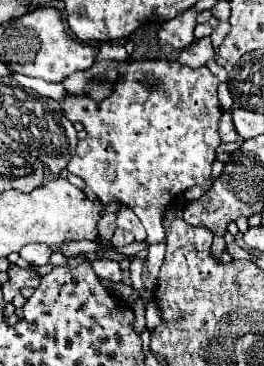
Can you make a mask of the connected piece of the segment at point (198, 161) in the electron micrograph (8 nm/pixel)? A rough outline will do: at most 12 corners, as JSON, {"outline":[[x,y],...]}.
{"outline":[[118,67],[112,93],[66,93],[84,123],[68,171],[148,233],[162,199],[212,187],[222,107],[208,67]]}

